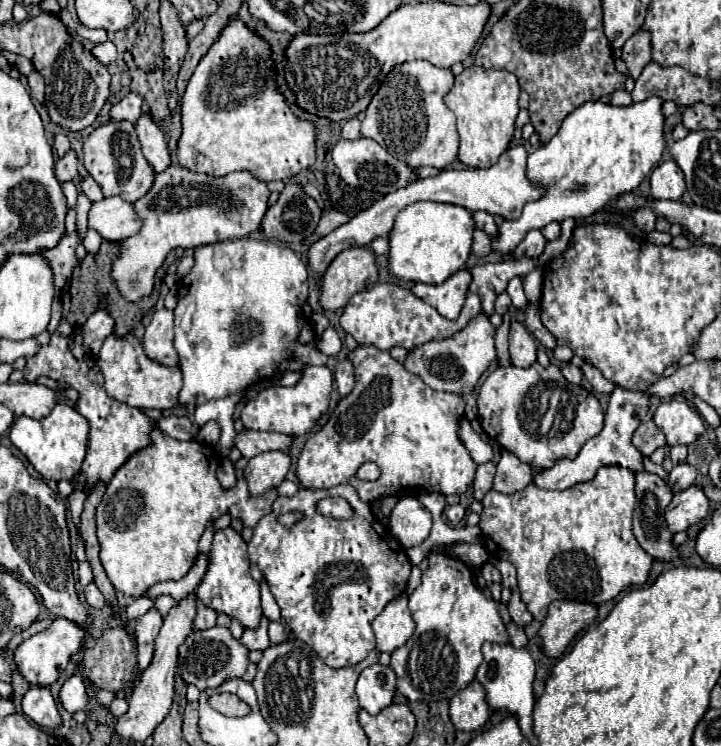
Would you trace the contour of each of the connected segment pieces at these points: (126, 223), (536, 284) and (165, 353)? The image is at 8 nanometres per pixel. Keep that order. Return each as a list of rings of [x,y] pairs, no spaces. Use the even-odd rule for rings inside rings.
[[[114,195],[92,203],[88,211],[88,227],[96,229],[106,241],[122,241],[140,229],[140,219],[132,203]]]
[[[536,267],[532,273],[526,275],[524,291],[526,291],[528,301],[538,301],[540,299],[540,295],[542,295],[542,269],[540,267]]]
[[[156,309],[142,339],[146,355],[166,367],[178,367],[178,353],[174,349],[174,313],[168,309]]]

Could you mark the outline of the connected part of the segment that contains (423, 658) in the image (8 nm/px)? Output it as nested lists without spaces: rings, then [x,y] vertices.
[[[430,555],[430,567],[422,575],[422,583],[414,589],[410,595],[410,611],[412,619],[416,623],[416,629],[412,637],[406,641],[404,647],[396,649],[392,653],[390,667],[398,675],[398,691],[408,701],[446,701],[452,699],[458,691],[462,691],[468,683],[474,681],[476,669],[482,663],[482,643],[484,641],[496,641],[500,645],[510,643],[508,629],[498,613],[498,603],[488,599],[474,583],[472,569],[462,563],[460,559],[454,559],[450,555]]]

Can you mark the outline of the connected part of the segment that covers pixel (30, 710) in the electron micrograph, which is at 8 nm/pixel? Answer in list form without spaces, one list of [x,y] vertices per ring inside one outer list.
[[[34,685],[26,695],[24,695],[24,701],[22,701],[22,709],[24,709],[24,715],[30,717],[34,723],[38,723],[40,727],[48,727],[48,729],[54,729],[62,723],[58,711],[56,711],[56,703],[50,695],[48,689],[44,687],[38,687]]]

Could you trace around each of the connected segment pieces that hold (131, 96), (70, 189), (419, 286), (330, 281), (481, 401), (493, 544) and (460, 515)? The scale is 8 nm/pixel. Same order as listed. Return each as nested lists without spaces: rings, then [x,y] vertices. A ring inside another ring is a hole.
[[[130,91],[128,95],[124,95],[124,99],[120,99],[116,105],[112,105],[110,109],[110,117],[112,121],[130,121],[130,123],[136,123],[136,119],[140,117],[142,113],[142,99],[140,95],[136,95],[134,91]]]
[[[70,181],[70,183],[64,183],[62,189],[64,189],[64,197],[66,197],[66,207],[68,207],[68,211],[70,211],[70,209],[74,209],[74,205],[76,205],[76,197],[78,197],[76,185]]]
[[[466,269],[454,273],[452,277],[448,277],[444,283],[440,285],[426,285],[426,283],[414,283],[412,293],[416,297],[420,297],[422,301],[426,301],[428,305],[436,307],[440,315],[444,315],[446,319],[456,319],[466,293],[468,293],[468,285],[470,285],[470,273]]]
[[[350,247],[342,251],[326,269],[320,287],[320,303],[324,309],[338,311],[348,299],[378,281],[376,257],[366,247]]]
[[[556,365],[498,367],[482,383],[478,393],[478,419],[482,429],[532,469],[552,467],[556,459],[574,459],[582,445],[604,427],[600,401],[580,385],[564,379]]]
[[[600,467],[596,477],[586,483],[578,483],[564,491],[546,491],[536,485],[528,485],[512,495],[490,489],[482,501],[484,511],[480,515],[480,529],[484,545],[490,555],[510,561],[518,571],[518,589],[526,609],[536,621],[546,617],[548,605],[556,599],[574,599],[584,603],[602,605],[612,601],[628,587],[644,585],[652,565],[652,557],[638,545],[632,533],[632,513],[636,505],[634,495],[634,473],[618,467]],[[534,523],[542,527],[542,535],[534,535]]]
[[[450,505],[448,509],[446,509],[446,517],[448,517],[448,521],[450,523],[458,523],[458,521],[462,521],[464,519],[464,515],[466,515],[466,509],[464,509],[464,505]]]

